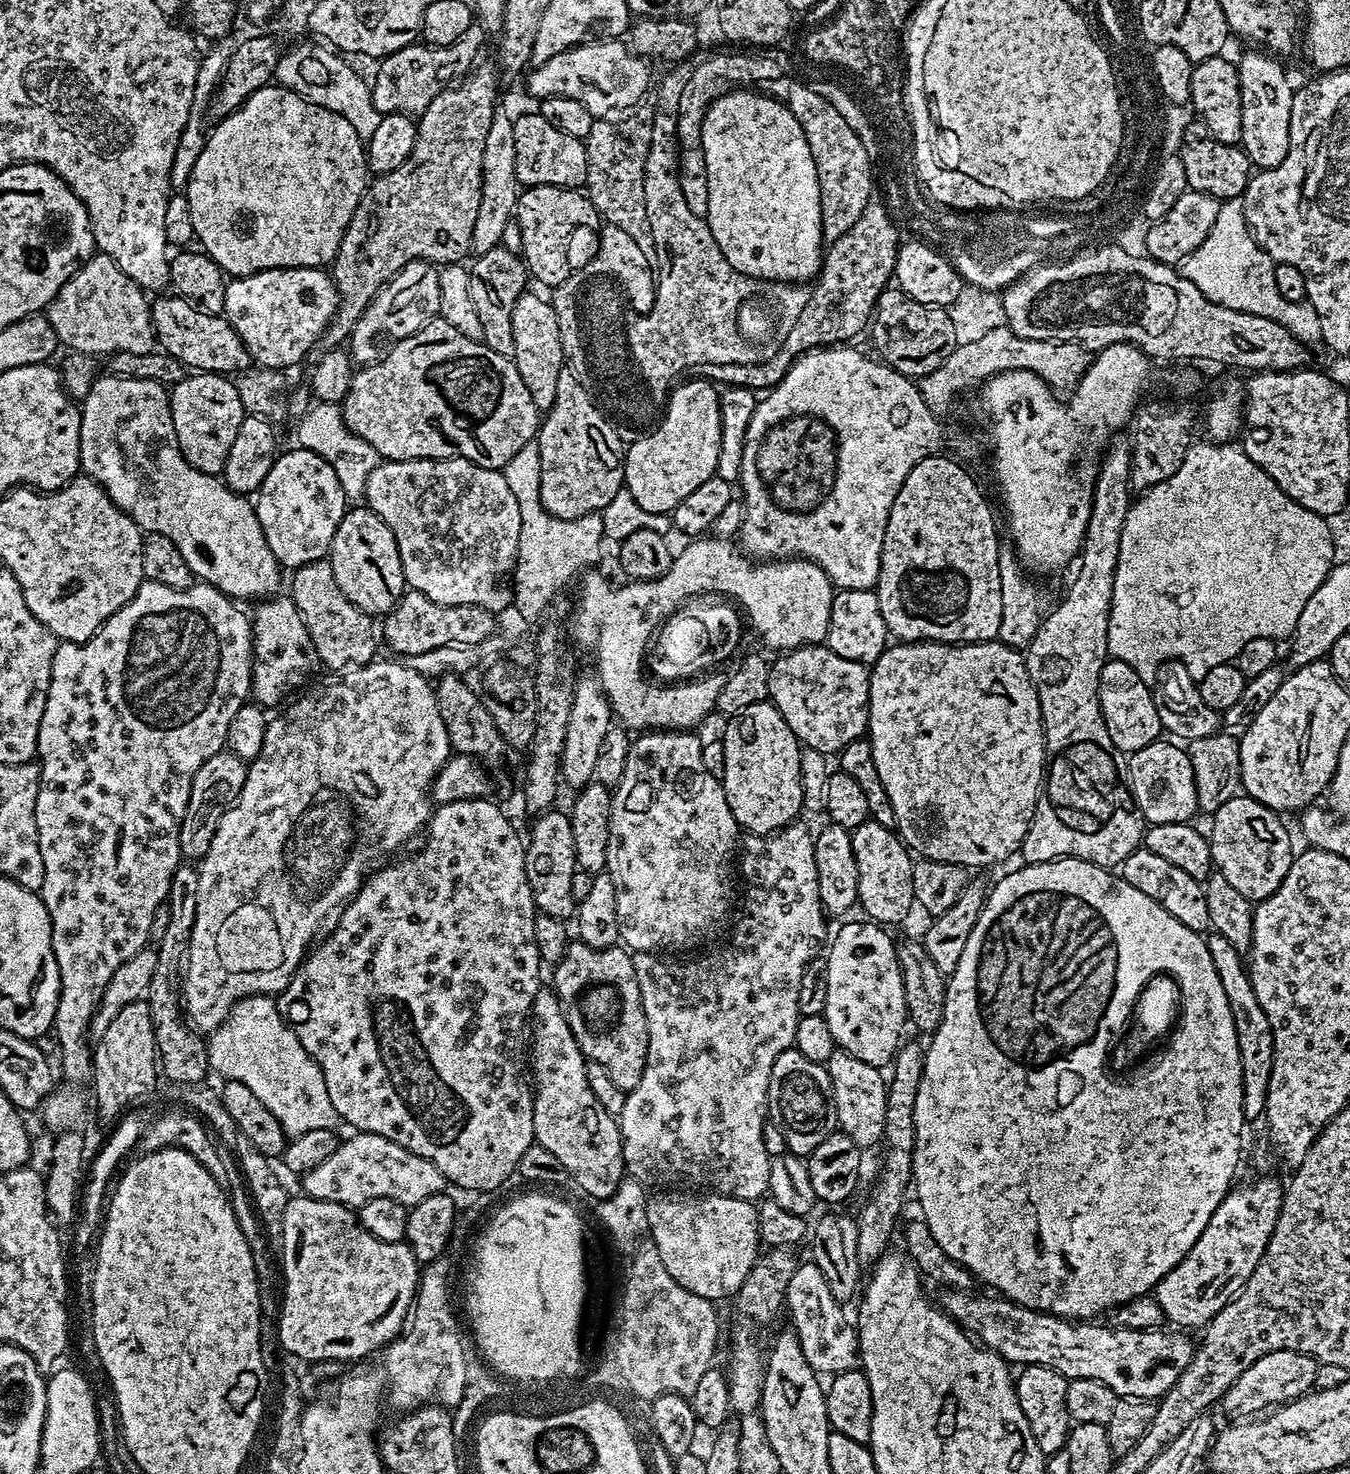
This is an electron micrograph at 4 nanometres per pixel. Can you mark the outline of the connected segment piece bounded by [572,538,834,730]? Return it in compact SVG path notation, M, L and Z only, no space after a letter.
M696 538L685 544L688 545L681 552L677 551L673 555L672 564L660 575L659 580L633 580L624 582L621 588L612 588L611 582L602 573L596 572L600 570L585 571L584 581L580 584L580 597L572 608L572 636L582 647L596 651L594 675L600 681L604 697L607 698L615 719L628 730L696 730L708 715L716 712L716 699L724 685L723 675L704 674L687 682L665 684L653 682L651 679L644 680L646 672L642 665L654 633L660 628L662 621L689 598L703 597L700 596L703 592L721 592L724 595L721 597L724 598L733 596L737 601L732 600L743 609L746 616L748 611L757 634L764 636L764 644L768 648L791 650L802 648L805 644L819 644L828 639L834 585L832 579L814 562L799 558L753 562L728 538Z

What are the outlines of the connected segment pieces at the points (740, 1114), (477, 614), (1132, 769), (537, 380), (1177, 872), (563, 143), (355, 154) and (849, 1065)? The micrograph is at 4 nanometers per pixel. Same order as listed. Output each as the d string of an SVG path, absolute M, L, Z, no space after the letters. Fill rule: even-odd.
M790 823L771 836L749 835L745 844L743 841L738 876L744 879L744 901L739 901L736 925L726 940L732 947L732 1002L694 1006L694 1002L680 996L676 972L666 966L666 958L651 952L632 956L646 1014L648 1053L642 1082L627 1093L618 1123L625 1173L645 1189L703 1190L753 1202L768 1192L772 1157L766 1154L764 1125L769 1119L770 1070L774 1070L778 1054L794 1045L794 1030L798 1030L801 1018L798 985L802 983L802 970L817 959L816 951L824 935L825 940L829 935L829 921L818 894L814 832L799 823Z
M405 591L400 601L392 607L392 611L382 620L382 640L389 644L395 655L407 658L412 655L424 654L447 644L478 643L488 638L494 631L493 613L473 604L446 606L438 602L430 602L426 594Z
M1167 739L1156 740L1150 746L1128 756L1128 787L1148 824L1162 822L1189 823L1198 812L1198 794L1194 782L1194 766L1187 751L1179 743L1167 744Z
M528 290L518 298L518 302L514 302L512 325L516 369L518 374L522 374L522 382L526 382L526 390L530 390L534 406L546 410L554 402L554 394L558 394L558 374L566 367L565 341L560 340L560 320L556 317L555 310L542 297L535 296L532 290Z
M1141 846L1119 865L1118 875L1120 879L1130 882L1134 890L1142 890L1142 894L1146 894L1151 900L1157 900L1171 916L1178 918L1178 922L1182 922L1182 926L1201 934L1211 929L1210 906L1206 906L1204 884L1190 878L1186 870L1166 862L1166 858L1161 858L1158 854L1150 854L1148 848Z
M539 114L516 116L513 126L516 176L521 185L529 188L554 186L571 188L584 184L586 178L586 150L584 140L578 136L562 134L558 126L550 126Z
M265 86L251 92L235 112L223 117L217 123L220 125L207 133L202 154L198 154L198 162L194 162L194 170L186 185L190 218L194 218L195 239L198 244L200 240L199 247L207 252L208 257L232 278L265 272L268 268L324 268L331 265L338 254L346 226L350 226L350 218L354 218L354 210L370 183L365 141L358 138L358 130L354 130L354 126L350 126L342 114L334 114L334 110L326 110L286 87L272 87Z
M843 1050L836 1051L828 1060L826 1067L832 1083L839 1131L845 1132L862 1150L868 1150L875 1144L879 1145L886 1130L888 1080L885 1073L862 1062L862 1058L854 1058L854 1054Z

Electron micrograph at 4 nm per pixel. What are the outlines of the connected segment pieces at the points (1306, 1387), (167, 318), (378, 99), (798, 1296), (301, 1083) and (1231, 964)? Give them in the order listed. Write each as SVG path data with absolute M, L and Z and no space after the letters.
M1278 1350L1266 1354L1258 1358L1254 1366L1247 1368L1238 1378L1238 1382L1234 1382L1234 1386L1230 1386L1230 1390L1224 1395L1222 1408L1225 1408L1230 1415L1236 1416L1232 1418L1252 1418L1265 1410L1286 1404L1289 1400L1296 1400L1313 1391L1317 1367L1318 1361L1313 1356L1301 1352Z
M175 294L157 295L151 301L150 311L155 343L175 360L179 360L185 369L235 374L253 367L253 358L246 350L242 338L238 338L238 330L234 330L234 326L230 326L223 315L199 312L190 302Z
M473 22L466 30L466 34L462 34L458 42L449 44L447 48L433 48L430 44L417 42L383 57L380 60L378 76L371 87L374 106L381 114L424 112L426 106L430 106L430 102L445 86L463 77L477 63L476 55L480 52L480 43L483 40L486 40L484 31L476 22Z
M811 1260L799 1263L796 1267L794 1275L790 1278L784 1295L786 1314L788 1312L792 1324L791 1329L799 1338L799 1345L802 1346L802 1352L809 1362L812 1369L819 1375L833 1376L837 1372L851 1371L858 1360L858 1334L855 1327L848 1322L847 1316L844 1314L841 1301L834 1298L834 1294L830 1291L830 1286L826 1283L826 1278L822 1275L822 1270Z
M247 996L244 1000L238 1000L228 1011L227 1018L207 1037L206 1043L209 1069L215 1075L217 1072L220 1078L237 1080L242 1082L242 1086L250 1086L258 1102L262 1102L262 1106L266 1106L266 1110L270 1110L270 1114L278 1118L278 1122L285 1130L337 1127L338 1117L334 1106L330 1106L330 1094L326 1094L322 1070L312 1061L310 1054L306 1054L302 1042L298 1042L294 1030L276 1009L276 1000L273 997Z
M1212 932L1207 937L1207 942L1214 970L1218 970L1218 982L1222 982L1222 991L1226 993L1226 1002L1234 1018L1234 1030L1238 1034L1244 1119L1248 1122L1256 1119L1259 1121L1264 1114L1270 1090L1270 1070L1274 1066L1274 1034L1270 1030L1270 1018L1266 1018L1266 1010L1262 1010L1262 1005L1254 995L1254 986L1248 976L1245 957L1238 950L1234 950L1234 946L1230 946L1230 938L1222 938L1222 934Z

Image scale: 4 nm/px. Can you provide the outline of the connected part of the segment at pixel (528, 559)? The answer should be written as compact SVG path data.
M540 445L522 446L502 469L514 498L518 498L518 514L522 514L522 530L518 538L516 567L512 574L514 607L528 621L536 622L548 608L572 572L568 568L585 569L600 560L600 543L605 543L604 517L590 512L582 518L563 520L552 516L540 501Z

